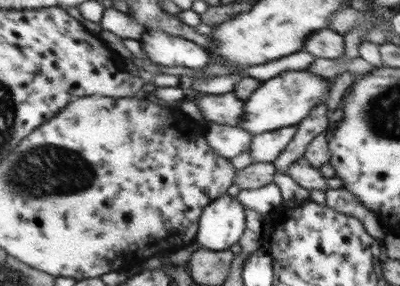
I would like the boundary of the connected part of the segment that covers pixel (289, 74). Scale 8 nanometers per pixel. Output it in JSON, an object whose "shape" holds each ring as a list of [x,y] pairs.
{"shape":[[[287,71],[271,80],[263,81],[254,95],[246,101],[245,115],[239,127],[253,136],[265,132],[294,127],[303,122],[325,100],[331,96],[332,80],[311,71]]]}

